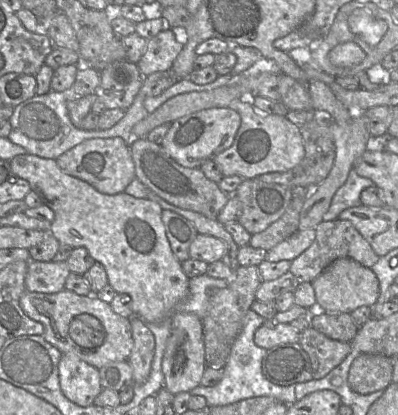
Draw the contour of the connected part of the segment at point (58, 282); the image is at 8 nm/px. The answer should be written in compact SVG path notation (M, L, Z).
M30 261L25 276L25 290L38 293L60 292L70 273L65 261Z

